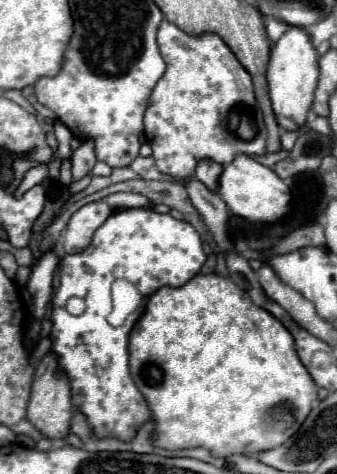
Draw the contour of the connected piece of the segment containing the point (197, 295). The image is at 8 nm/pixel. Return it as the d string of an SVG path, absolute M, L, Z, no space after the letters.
M197 274L179 288L159 288L131 330L129 356L131 376L157 422L155 444L167 450L201 446L221 458L271 450L299 430L317 402L317 384L297 358L289 330L255 306L231 278L219 274Z

